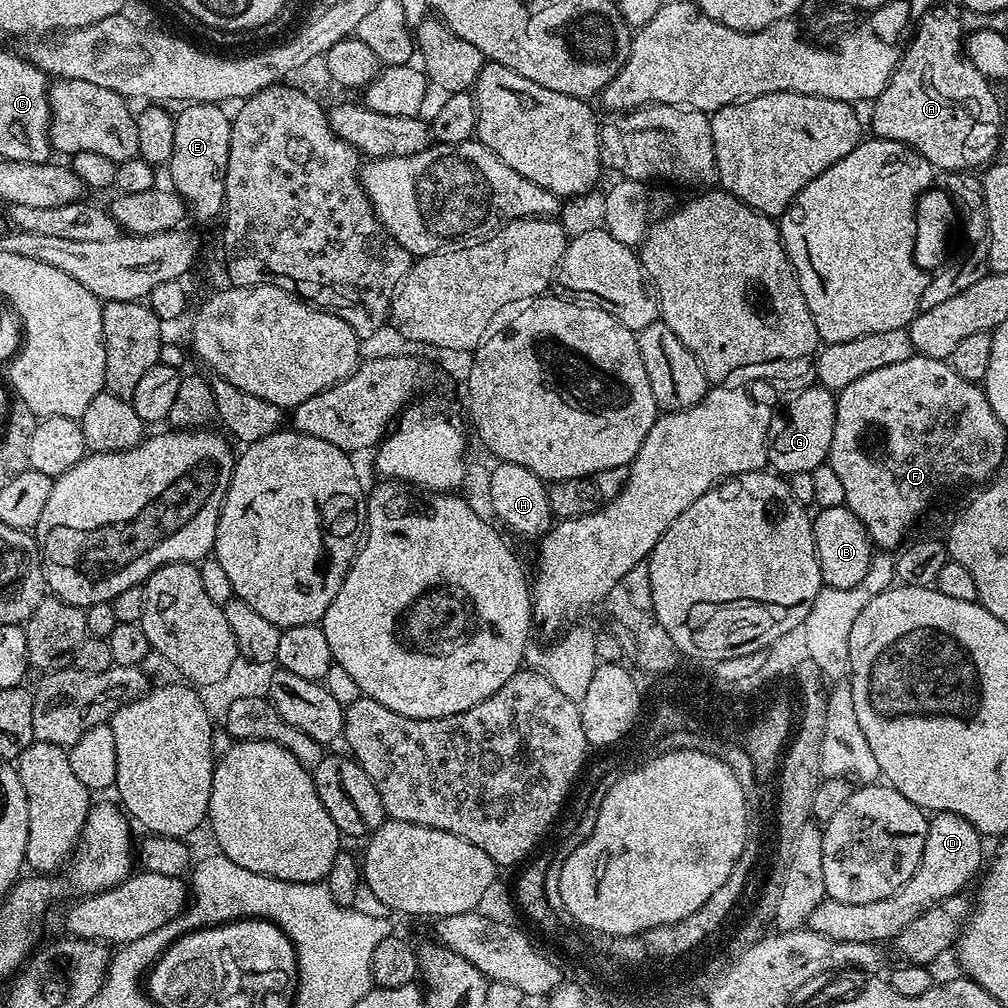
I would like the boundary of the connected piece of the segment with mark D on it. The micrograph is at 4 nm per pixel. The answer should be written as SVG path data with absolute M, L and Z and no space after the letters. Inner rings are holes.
M949 812L935 813L928 822L926 842L916 873L901 886L899 892L887 896L885 900L861 904L825 898L821 904L814 906L814 914L810 914L807 927L838 942L879 945L880 940L895 941L897 934L906 930L906 926L910 926L914 918L926 914L926 910L940 907L941 902L946 898L961 895L965 891L964 887L972 879L973 881L977 879L985 863L983 843L985 844L985 841L980 831L970 822L966 822L966 818ZM976 871L978 871L977 876Z

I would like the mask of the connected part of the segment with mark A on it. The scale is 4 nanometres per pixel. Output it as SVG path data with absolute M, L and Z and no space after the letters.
M937 2L918 18L917 24L920 25L917 26L912 41L909 44L907 41L886 90L882 90L882 94L871 105L871 135L910 146L918 154L922 154L922 158L932 163L936 170L980 170L995 157L1002 135L1000 104L992 93L993 85L970 61L956 64L956 68L944 68L944 79L928 80L928 76L924 76L924 52L956 52L956 36L965 39L966 27L960 21L961 9L957 8L952 4Z

